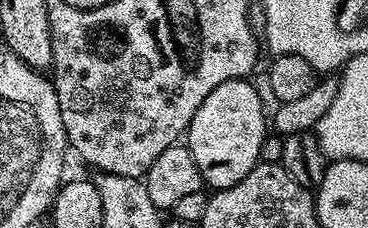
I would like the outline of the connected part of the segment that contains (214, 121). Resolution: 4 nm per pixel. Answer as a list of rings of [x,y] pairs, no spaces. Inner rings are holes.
[[[232,78],[215,88],[199,104],[189,122],[187,145],[195,164],[199,164],[201,181],[214,191],[231,188],[261,161],[261,145],[267,133],[267,115],[252,81]]]

